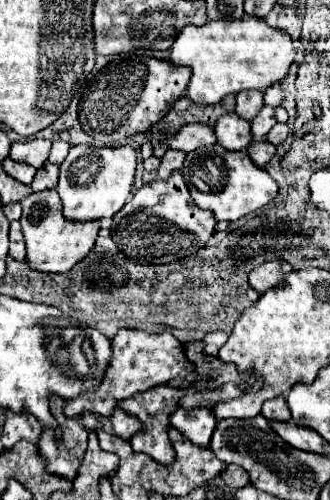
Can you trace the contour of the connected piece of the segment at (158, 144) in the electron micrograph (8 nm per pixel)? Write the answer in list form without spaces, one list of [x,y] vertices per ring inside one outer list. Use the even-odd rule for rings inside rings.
[[[181,97],[175,101],[171,111],[155,125],[151,127],[151,145],[153,145],[153,155],[163,157],[167,151],[167,141],[183,127],[189,123],[205,123],[205,125],[215,125],[215,121],[231,113],[235,109],[235,97],[225,97],[219,101],[219,105],[195,105],[187,97]]]

